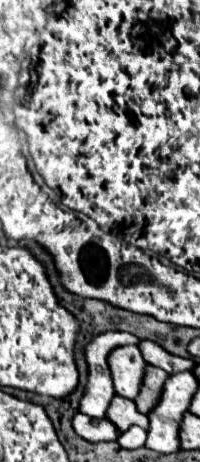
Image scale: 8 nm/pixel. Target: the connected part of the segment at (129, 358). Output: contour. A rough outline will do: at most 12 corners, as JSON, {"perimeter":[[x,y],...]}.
{"perimeter":[[137,346],[109,354],[117,396],[135,398],[147,362]]}

